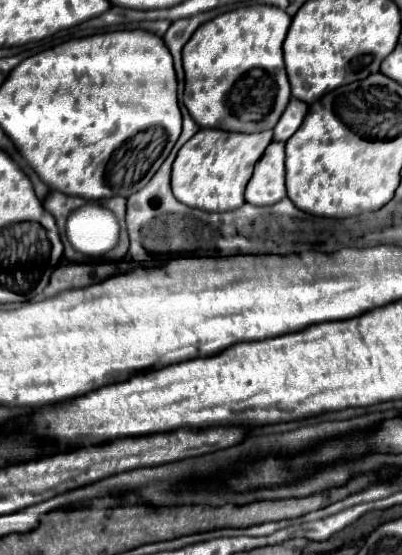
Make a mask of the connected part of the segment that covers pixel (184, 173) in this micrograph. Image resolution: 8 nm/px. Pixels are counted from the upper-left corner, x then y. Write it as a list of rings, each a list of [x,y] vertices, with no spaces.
[[[198,130],[180,148],[172,164],[172,192],[176,200],[208,212],[236,210],[244,204],[244,188],[252,176],[254,164],[260,160],[272,138],[272,130],[251,134]]]

